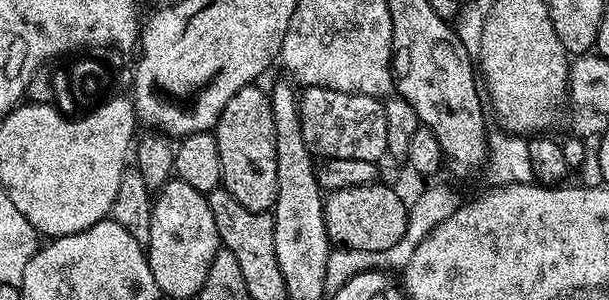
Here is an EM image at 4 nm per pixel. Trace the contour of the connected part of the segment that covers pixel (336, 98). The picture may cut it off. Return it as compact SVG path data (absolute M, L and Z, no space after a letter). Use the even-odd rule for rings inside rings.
M312 85L301 90L298 107L303 134L319 158L378 163L387 156L388 123L384 123L384 104L379 98Z

